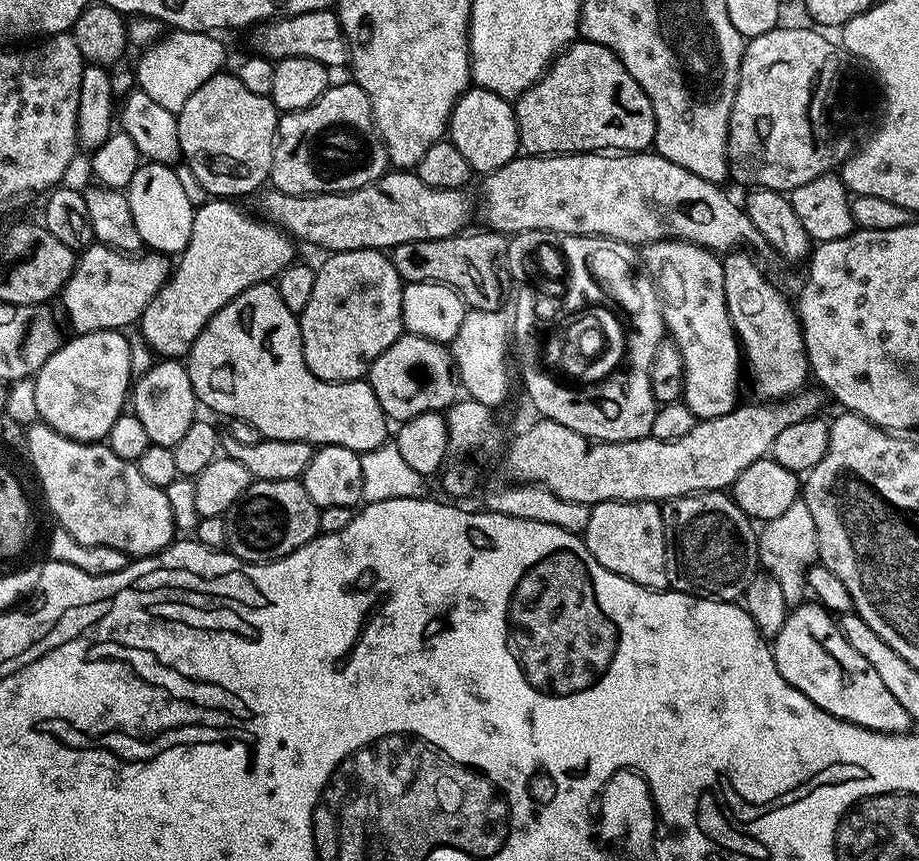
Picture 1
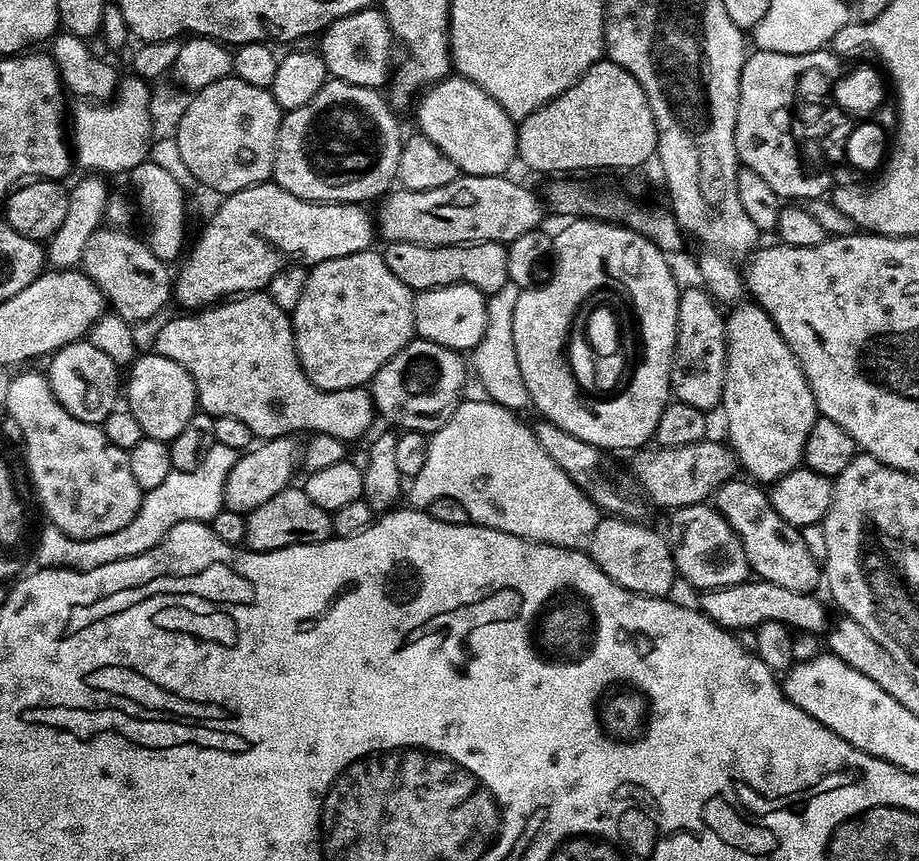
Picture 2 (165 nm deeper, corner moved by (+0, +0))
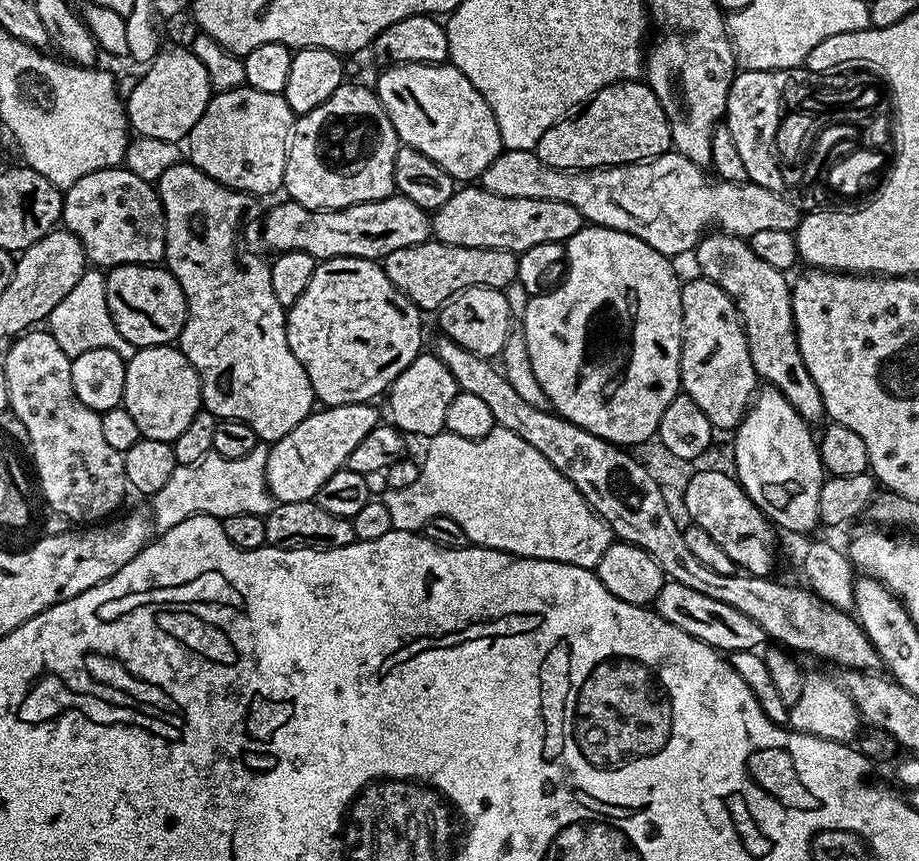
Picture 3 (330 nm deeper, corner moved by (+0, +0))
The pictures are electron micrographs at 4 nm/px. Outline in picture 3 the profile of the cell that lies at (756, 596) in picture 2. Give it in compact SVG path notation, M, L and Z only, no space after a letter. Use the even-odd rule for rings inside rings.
M668 580L656 596L654 610L659 616L666 618L666 622L678 626L678 630L686 630L686 634L706 642L711 648L724 654L753 651L759 649L766 640L764 631L758 626L758 622L754 622L754 618L746 618L746 614L734 610L734 606L726 606L726 602L714 602L714 598L698 594L698 590L682 586L682 582Z

